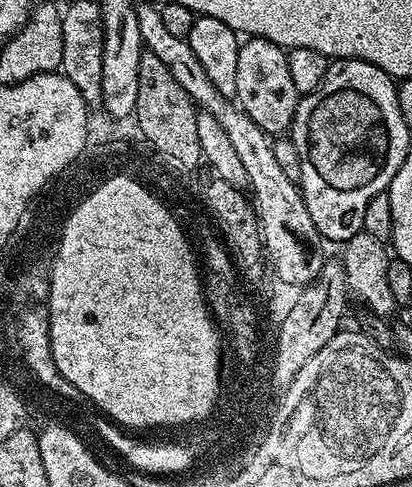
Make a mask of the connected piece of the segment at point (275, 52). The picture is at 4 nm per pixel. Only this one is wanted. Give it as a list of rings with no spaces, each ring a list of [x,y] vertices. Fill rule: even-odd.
[[[246,37],[239,45],[239,60],[235,64],[235,101],[263,132],[281,136],[293,125],[298,93],[287,69],[288,53],[266,38]]]

